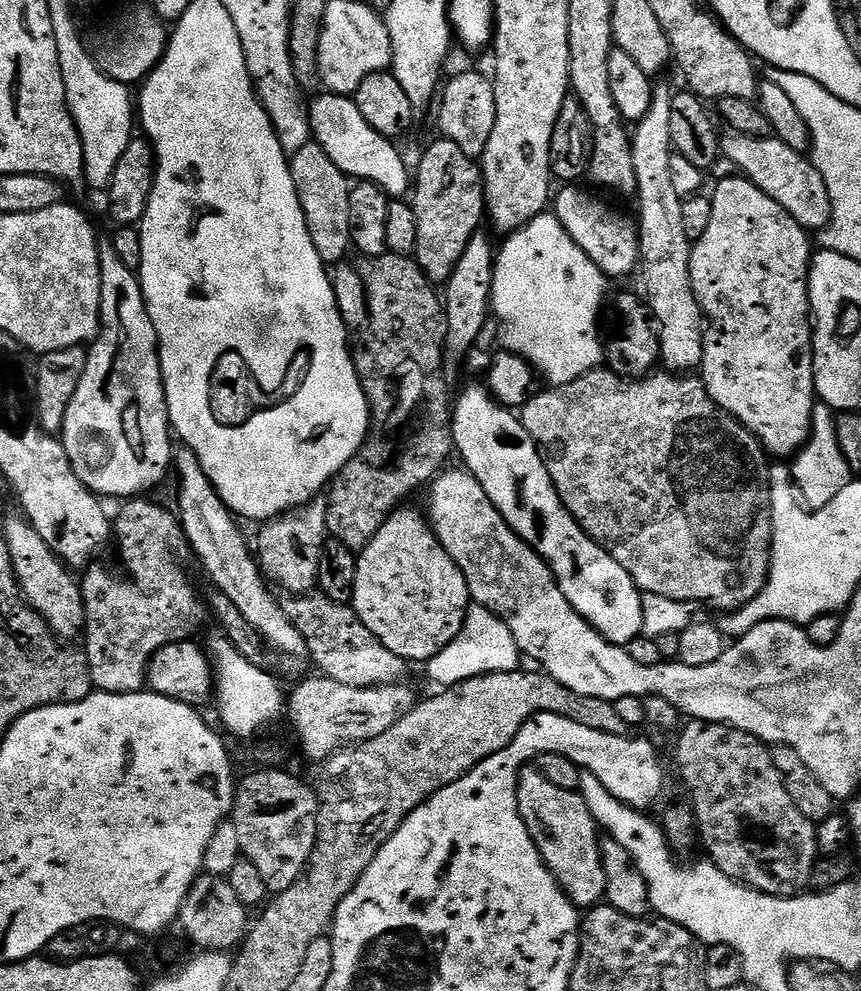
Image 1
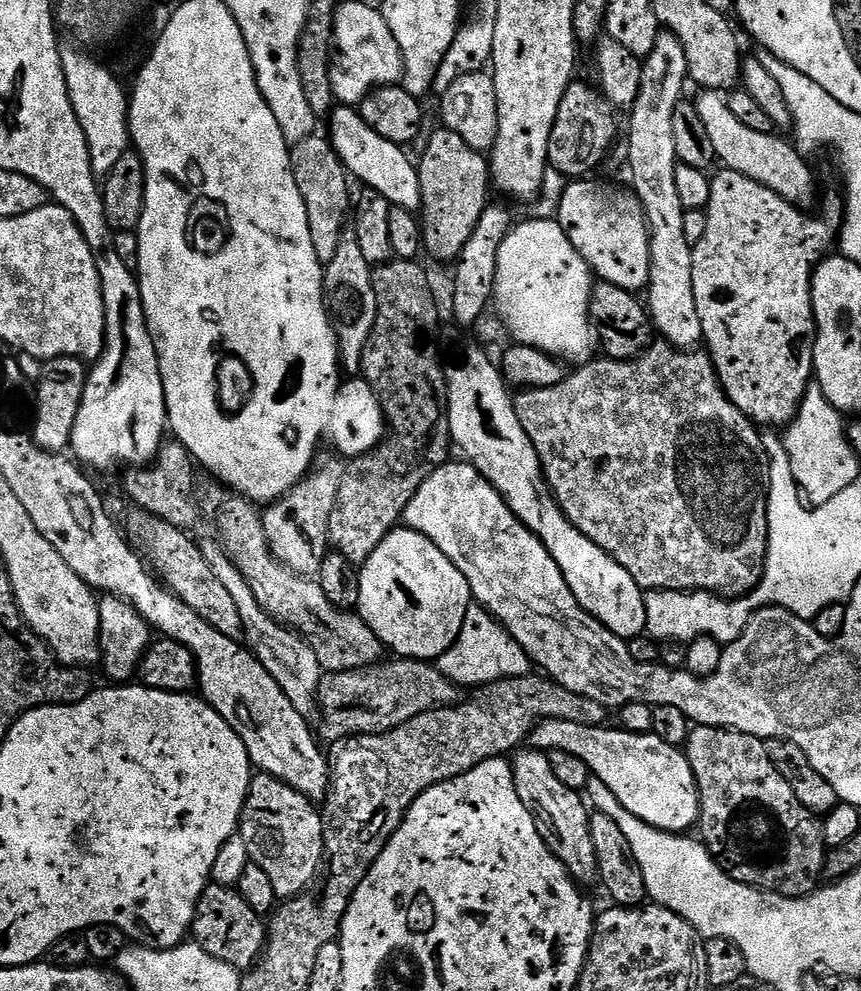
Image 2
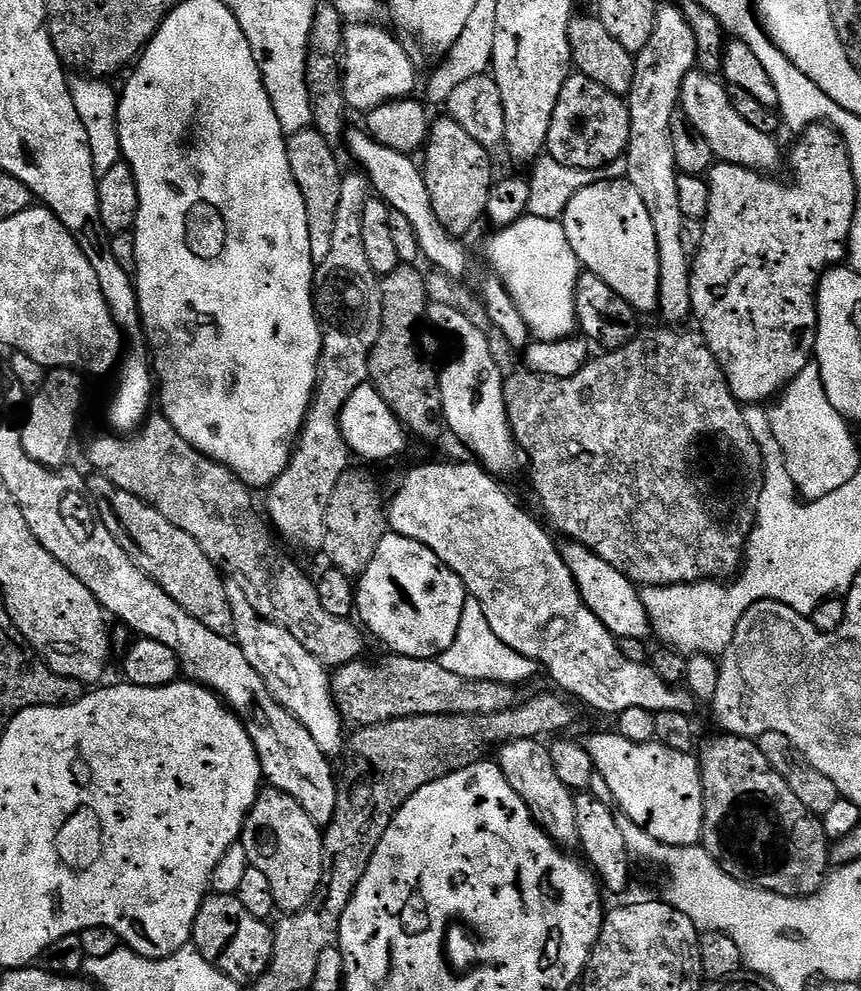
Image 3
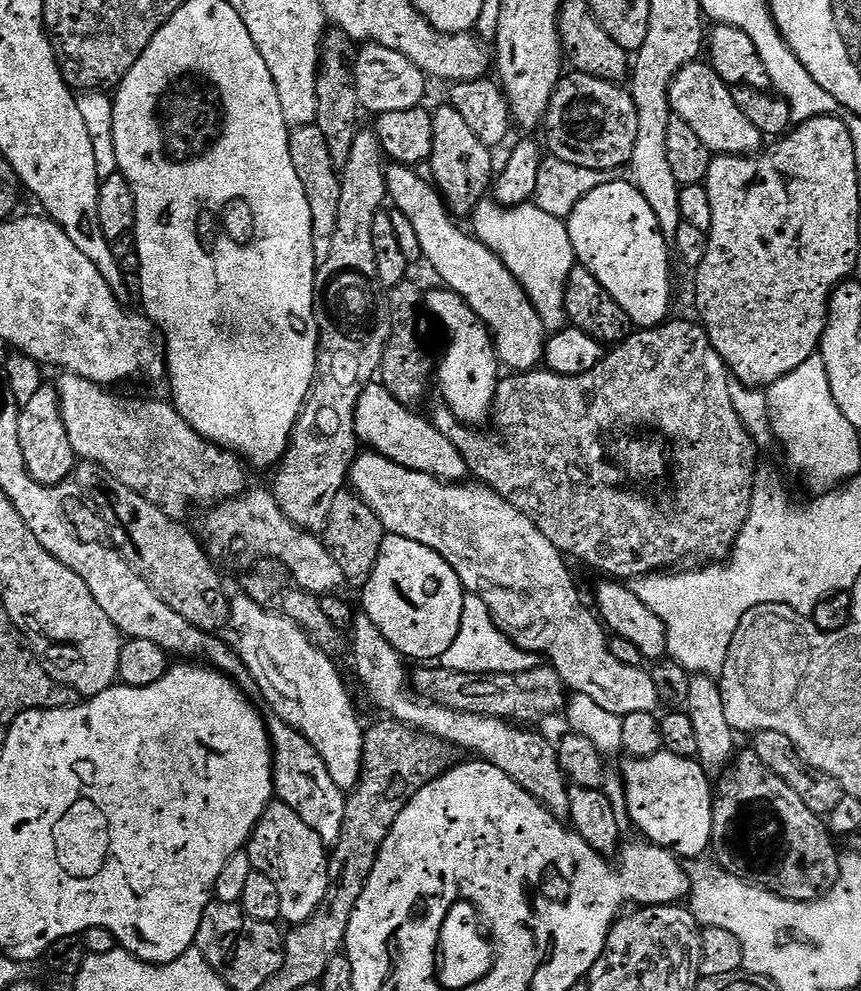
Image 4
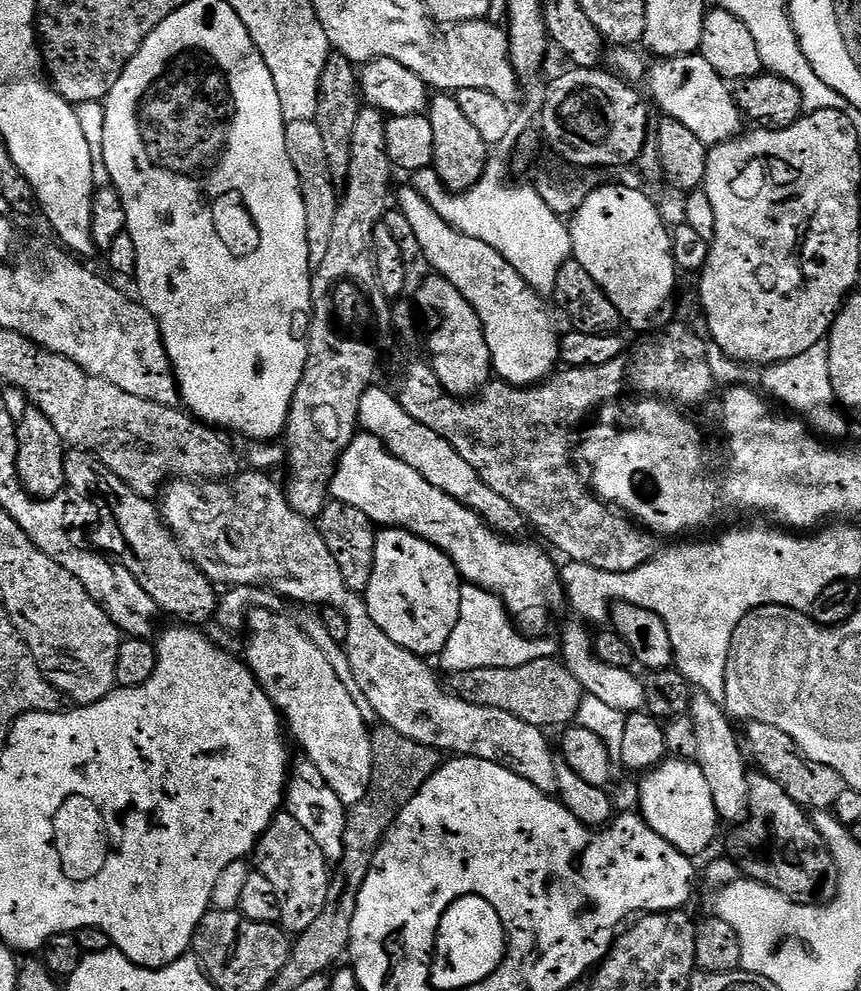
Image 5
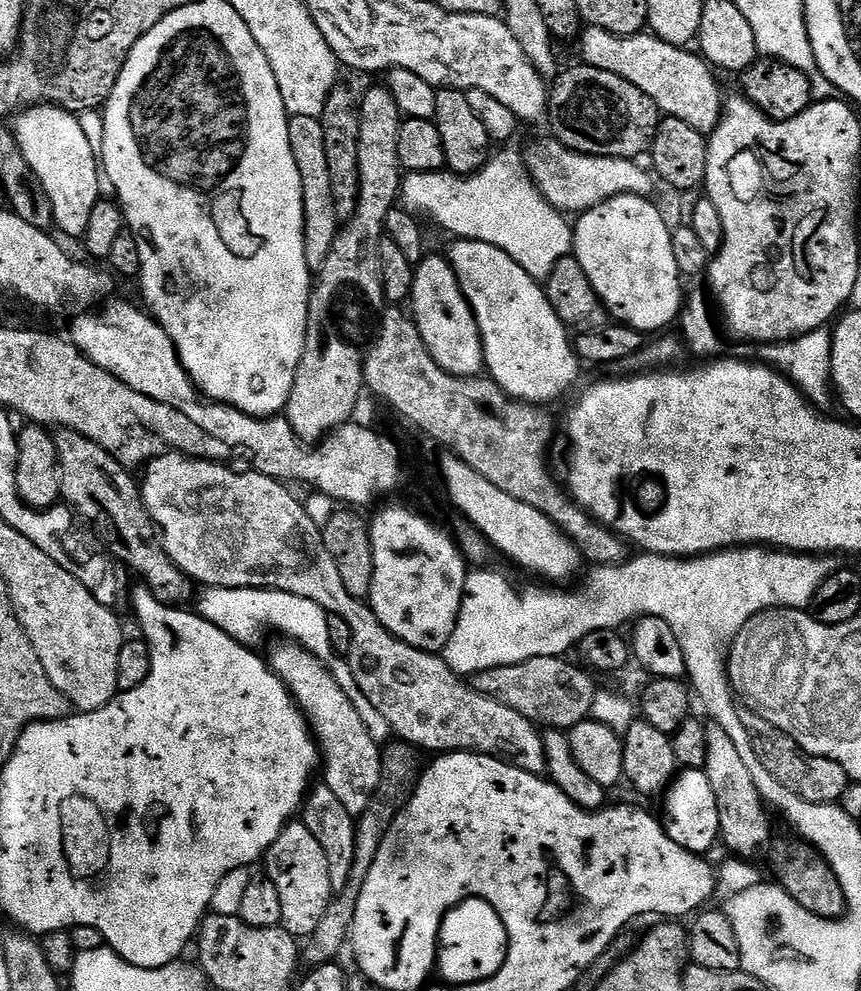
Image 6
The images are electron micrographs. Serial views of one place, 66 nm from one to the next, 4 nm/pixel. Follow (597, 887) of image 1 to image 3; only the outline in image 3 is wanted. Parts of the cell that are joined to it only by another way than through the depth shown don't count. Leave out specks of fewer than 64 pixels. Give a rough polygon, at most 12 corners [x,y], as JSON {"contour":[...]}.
{"contour":[[510,740],[498,763],[558,845],[579,845],[576,796],[547,743]]}

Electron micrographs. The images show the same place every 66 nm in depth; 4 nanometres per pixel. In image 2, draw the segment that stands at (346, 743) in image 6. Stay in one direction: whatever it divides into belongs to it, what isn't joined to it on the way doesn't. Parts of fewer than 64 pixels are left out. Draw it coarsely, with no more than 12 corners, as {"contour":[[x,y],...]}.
{"contour":[[203,545],[260,665],[304,716],[322,675],[306,641],[260,609],[238,566]]}

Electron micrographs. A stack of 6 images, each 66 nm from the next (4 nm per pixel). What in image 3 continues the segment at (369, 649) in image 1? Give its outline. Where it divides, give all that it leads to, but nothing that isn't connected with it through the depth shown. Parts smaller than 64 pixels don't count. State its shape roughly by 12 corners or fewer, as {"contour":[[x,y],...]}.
{"contour":[[163,414],[93,469],[186,530],[329,670],[365,633],[322,606],[253,493]]}

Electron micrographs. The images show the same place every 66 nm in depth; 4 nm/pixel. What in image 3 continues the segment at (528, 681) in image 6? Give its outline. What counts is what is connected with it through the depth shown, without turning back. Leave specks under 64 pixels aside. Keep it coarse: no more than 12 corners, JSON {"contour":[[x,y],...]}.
{"contour":[[395,654],[331,673],[349,725],[407,716],[489,716],[513,685]]}

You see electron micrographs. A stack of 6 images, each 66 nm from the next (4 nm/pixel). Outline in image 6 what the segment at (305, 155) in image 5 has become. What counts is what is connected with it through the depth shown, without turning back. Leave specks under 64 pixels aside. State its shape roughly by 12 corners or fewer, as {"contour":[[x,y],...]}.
{"contour":[[289,119],[302,174],[309,272],[330,258],[342,222],[319,120]]}

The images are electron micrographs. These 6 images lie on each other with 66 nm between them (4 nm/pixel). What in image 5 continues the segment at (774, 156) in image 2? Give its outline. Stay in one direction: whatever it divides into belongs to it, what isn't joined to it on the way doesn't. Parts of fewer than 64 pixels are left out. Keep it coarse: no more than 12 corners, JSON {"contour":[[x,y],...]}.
{"contour":[[699,54],[660,58],[655,102],[709,148],[741,135],[731,87]]}

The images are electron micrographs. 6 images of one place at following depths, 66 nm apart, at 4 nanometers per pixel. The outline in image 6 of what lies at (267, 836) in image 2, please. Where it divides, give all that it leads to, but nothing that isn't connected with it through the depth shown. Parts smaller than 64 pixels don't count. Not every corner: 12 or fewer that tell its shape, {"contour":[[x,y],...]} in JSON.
{"contour":[[303,822],[266,857],[282,927],[311,938],[334,895],[326,854]]}

